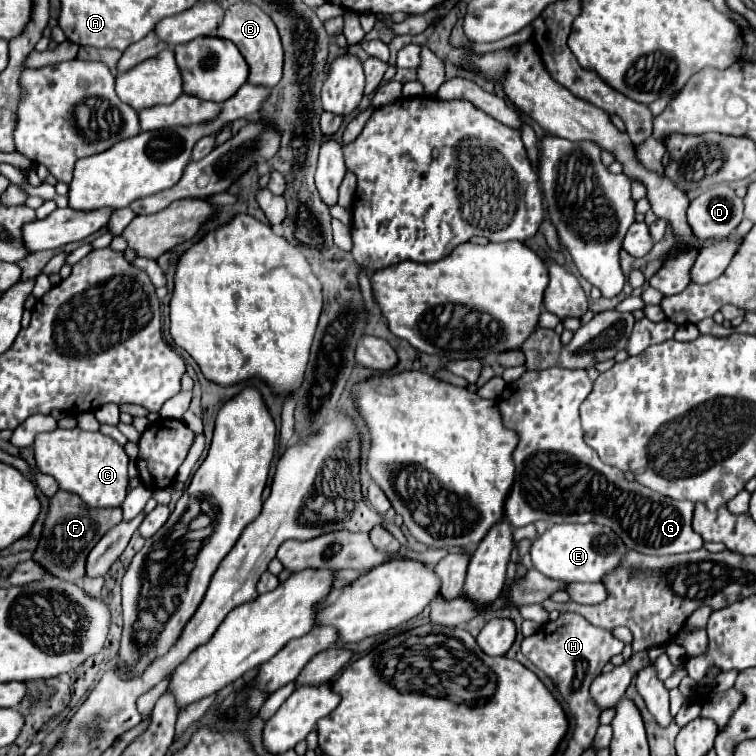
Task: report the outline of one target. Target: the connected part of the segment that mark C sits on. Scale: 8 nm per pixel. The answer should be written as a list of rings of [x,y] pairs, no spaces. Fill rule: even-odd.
[[[76,429],[40,433],[34,441],[34,455],[40,473],[56,479],[60,489],[76,493],[88,507],[120,507],[128,493],[128,455],[112,437]]]

